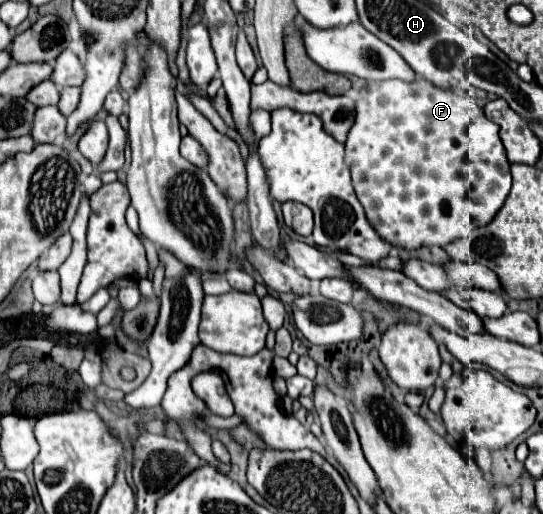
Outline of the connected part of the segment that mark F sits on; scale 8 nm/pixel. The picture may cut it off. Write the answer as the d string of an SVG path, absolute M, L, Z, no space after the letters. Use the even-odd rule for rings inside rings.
M416 74L414 83L404 83L404 81L396 81L396 79L394 81L378 81L378 83L370 81L360 91L362 97L356 101L356 121L354 121L354 127L348 133L348 139L346 139L346 161L350 163L352 185L356 189L358 201L366 209L368 221L374 225L378 235L392 245L402 245L406 249L416 249L416 247L422 247L422 245L442 247L444 243L450 243L450 241L456 241L456 239L466 239L466 237L470 237L470 233L476 227L486 225L498 213L498 209L504 205L504 201L510 193L510 185L512 185L510 163L506 159L504 145L498 137L498 125L484 117L484 111L476 105L473 97L469 97L467 93L463 95L462 90L465 91L472 87L466 82L463 84L463 82L456 87L452 87L452 89L442 89Z

